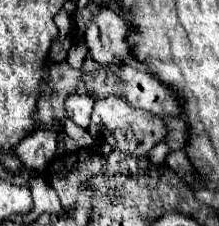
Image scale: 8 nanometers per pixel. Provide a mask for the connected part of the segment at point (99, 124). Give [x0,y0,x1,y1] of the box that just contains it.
[87,96,165,156]

